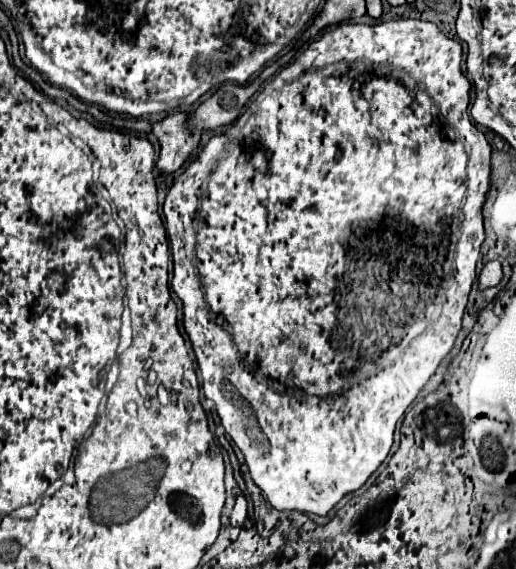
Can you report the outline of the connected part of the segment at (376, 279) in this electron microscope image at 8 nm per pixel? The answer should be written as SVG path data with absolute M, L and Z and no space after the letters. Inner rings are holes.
M420 19L384 21L374 27L340 25L338 29L326 33L320 41L308 44L306 51L301 52L292 65L288 65L286 69L282 69L278 75L275 75L276 77L264 82L260 93L255 96L255 99L248 101L244 107L247 108L244 113L250 113L250 117L240 116L224 132L217 135L218 137L213 136L210 143L198 155L198 159L192 161L192 165L174 181L172 189L166 195L166 201L164 201L166 233L168 233L168 243L172 247L172 259L174 259L172 289L184 303L184 327L194 345L194 353L196 353L196 361L198 361L200 377L202 377L202 391L206 399L214 403L226 433L234 439L234 443L244 453L246 465L250 469L254 483L266 493L274 509L292 509L292 511L326 515L346 493L360 489L390 453L398 419L404 415L408 405L416 399L416 395L422 391L422 387L430 381L430 377L436 373L444 357L452 351L454 341L460 333L460 327L462 327L460 321L462 321L468 295L476 277L476 261L480 257L480 245L484 241L480 209L482 209L486 191L490 187L490 151L492 151L484 133L480 133L472 125L466 111L470 81L462 75L460 61L462 61L462 45L454 39L448 39L430 21L420 21ZM458 135L464 135L464 145L458 139ZM204 183L208 183L208 191L202 195L202 201L200 201L200 191ZM194 257L198 257L196 265L192 261ZM200 283L206 291L206 303L210 305L210 311L226 319L226 325L224 325L226 331L218 323L212 323L212 315L208 315L208 305L204 303L204 291L200 291ZM236 345L238 345L240 357L246 361L246 365L252 371L248 371L244 361L238 357ZM356 371L360 371L360 375L370 373L370 377L364 377L358 387L354 385L350 389L344 389L348 385L348 373L356 373ZM252 372L266 375L268 380L277 381L284 381L286 375L290 375L294 381L294 387L308 389L308 393L316 393L320 397L308 395L308 397L294 399L288 395L272 393L266 383L256 381Z

